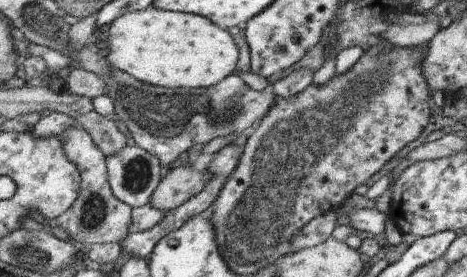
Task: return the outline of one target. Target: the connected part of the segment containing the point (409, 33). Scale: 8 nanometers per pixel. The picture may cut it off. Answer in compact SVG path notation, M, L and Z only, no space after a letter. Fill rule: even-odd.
M430 17L427 22L419 25L390 25L380 34L380 39L395 47L410 48L430 41L438 31L438 18Z

